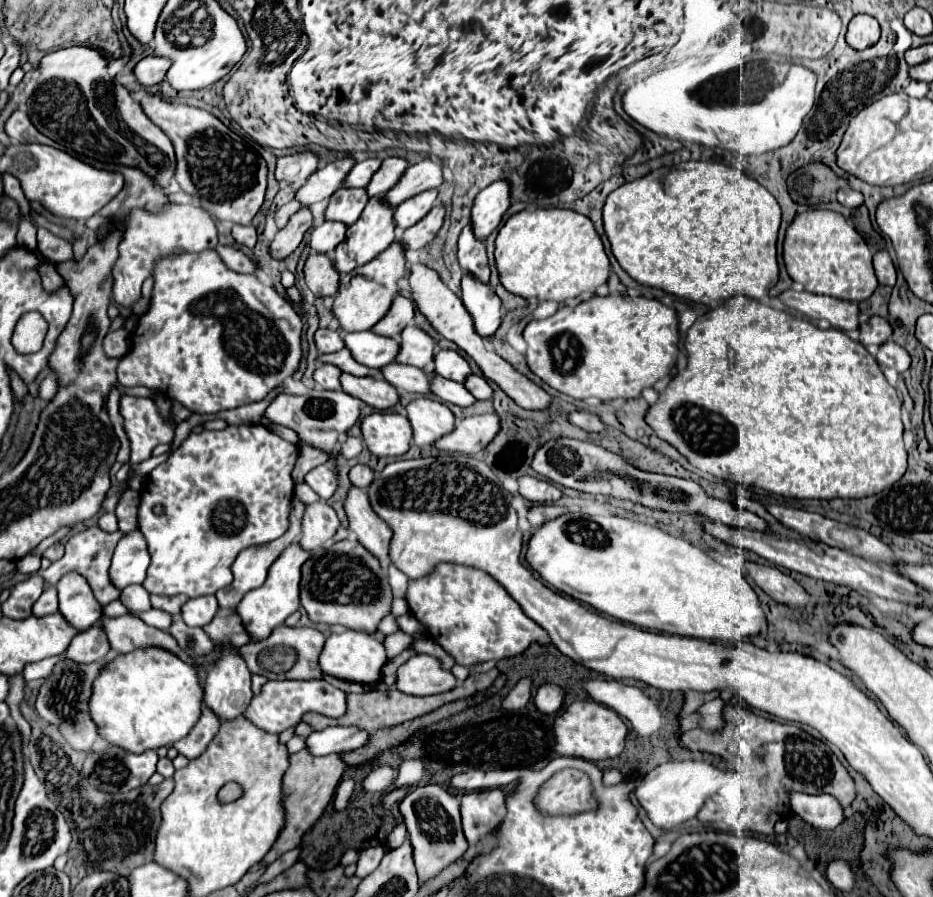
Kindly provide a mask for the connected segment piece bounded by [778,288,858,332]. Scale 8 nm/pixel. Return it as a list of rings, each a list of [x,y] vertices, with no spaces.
[[[784,290],[778,300],[786,308],[794,308],[810,320],[828,320],[838,330],[856,330],[858,328],[858,304],[810,294],[804,290]]]

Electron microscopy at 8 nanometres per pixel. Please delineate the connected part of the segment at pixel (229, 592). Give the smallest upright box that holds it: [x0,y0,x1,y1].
[216,498,306,610]

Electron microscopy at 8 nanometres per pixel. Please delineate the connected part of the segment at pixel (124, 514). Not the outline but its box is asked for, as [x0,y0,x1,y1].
[116,488,140,532]

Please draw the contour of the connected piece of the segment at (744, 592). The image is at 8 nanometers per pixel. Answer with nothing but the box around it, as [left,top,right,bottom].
[526,510,766,642]

